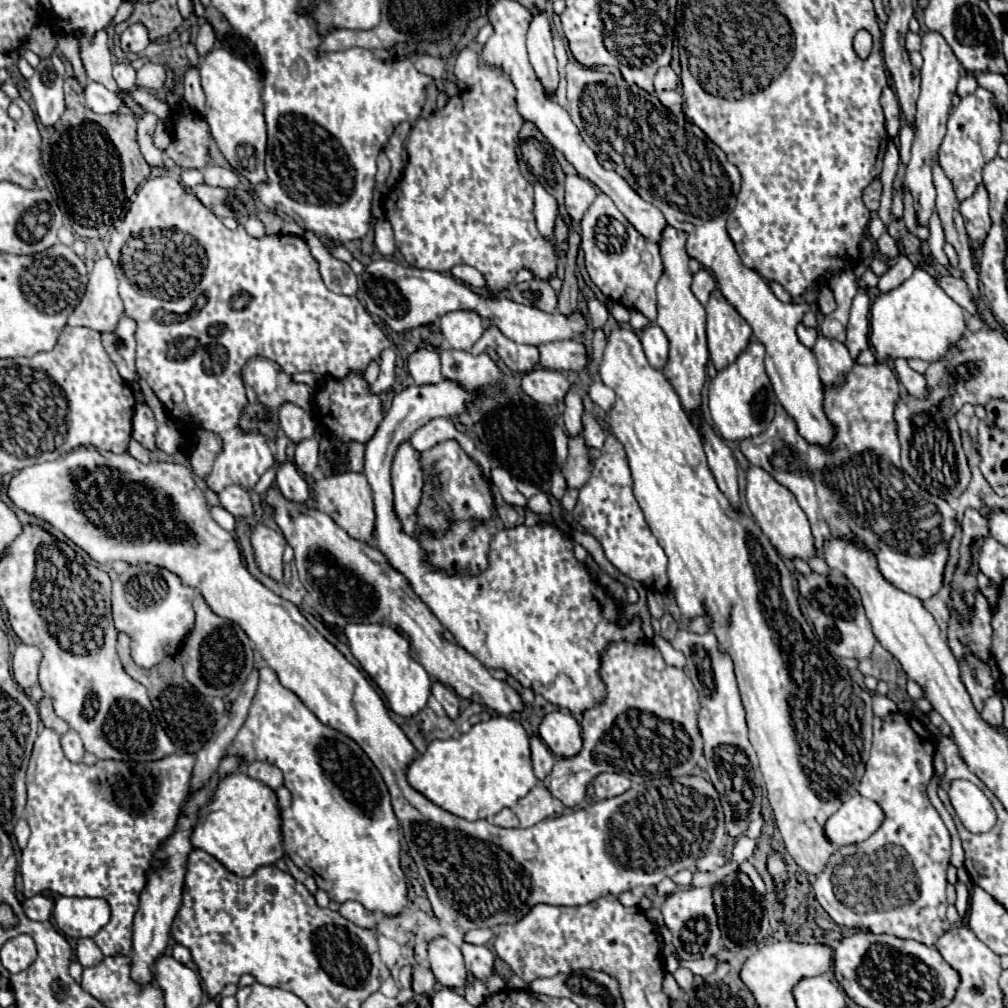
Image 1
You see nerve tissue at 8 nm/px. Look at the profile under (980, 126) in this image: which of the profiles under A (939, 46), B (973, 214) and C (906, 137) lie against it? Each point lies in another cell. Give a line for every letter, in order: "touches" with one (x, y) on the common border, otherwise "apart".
A: touches (944, 134)
B: touches (973, 195)
C: apart

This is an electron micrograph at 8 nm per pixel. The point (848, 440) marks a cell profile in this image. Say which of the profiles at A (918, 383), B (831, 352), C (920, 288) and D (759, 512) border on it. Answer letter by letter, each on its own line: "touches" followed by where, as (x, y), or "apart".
A: touches (896, 376)
B: touches (844, 376)
C: touches (869, 325)
D: touches (796, 501)

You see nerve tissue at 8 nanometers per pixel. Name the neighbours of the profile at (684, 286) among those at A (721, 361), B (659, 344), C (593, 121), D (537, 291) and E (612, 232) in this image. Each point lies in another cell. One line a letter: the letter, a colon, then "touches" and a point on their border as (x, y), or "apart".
A: touches (705, 332)
B: touches (668, 342)
C: touches (685, 239)
D: apart
E: touches (658, 282)

